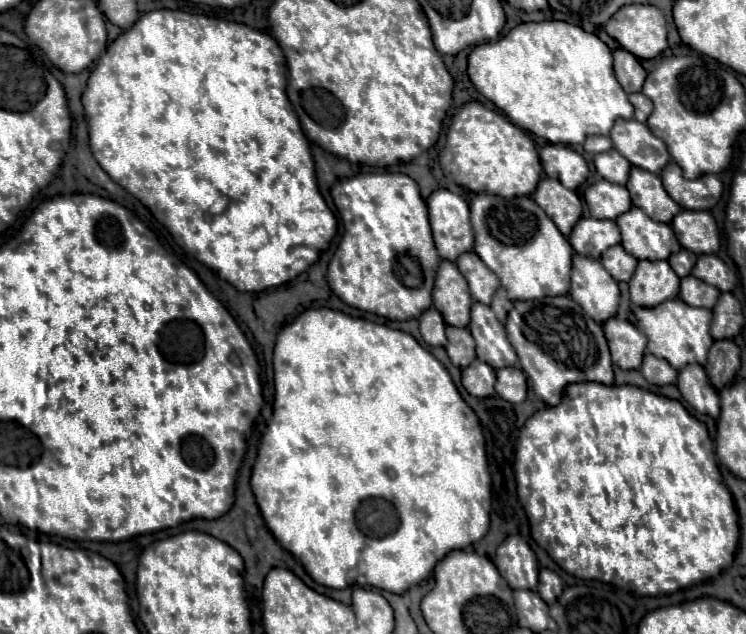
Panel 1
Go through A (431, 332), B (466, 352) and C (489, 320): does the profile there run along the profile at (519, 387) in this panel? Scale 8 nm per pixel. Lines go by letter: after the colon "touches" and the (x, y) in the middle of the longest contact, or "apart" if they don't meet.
A: apart
B: apart
C: touches (506, 367)

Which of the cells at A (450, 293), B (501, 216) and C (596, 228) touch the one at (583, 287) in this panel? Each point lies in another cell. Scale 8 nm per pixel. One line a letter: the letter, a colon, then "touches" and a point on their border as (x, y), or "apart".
A: apart
B: touches (570, 273)
C: touches (587, 255)

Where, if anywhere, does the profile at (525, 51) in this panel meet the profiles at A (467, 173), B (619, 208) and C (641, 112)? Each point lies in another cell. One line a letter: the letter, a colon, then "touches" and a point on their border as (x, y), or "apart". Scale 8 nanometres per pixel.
A: touches (517, 125)
B: apart
C: touches (631, 106)

